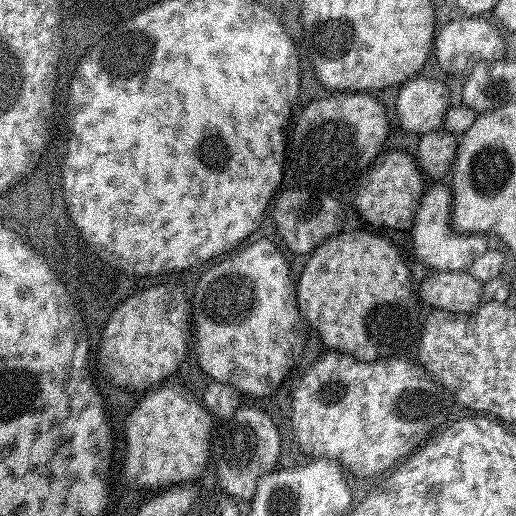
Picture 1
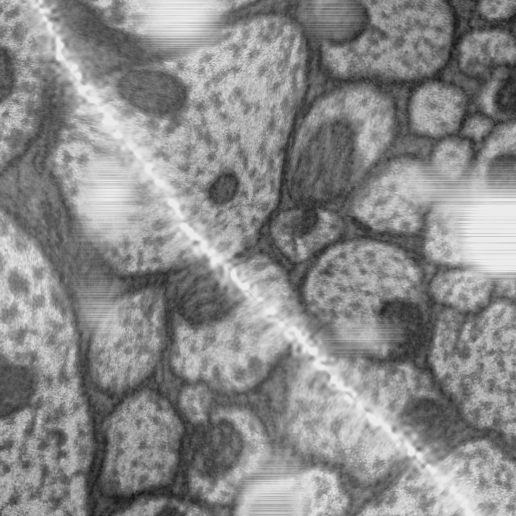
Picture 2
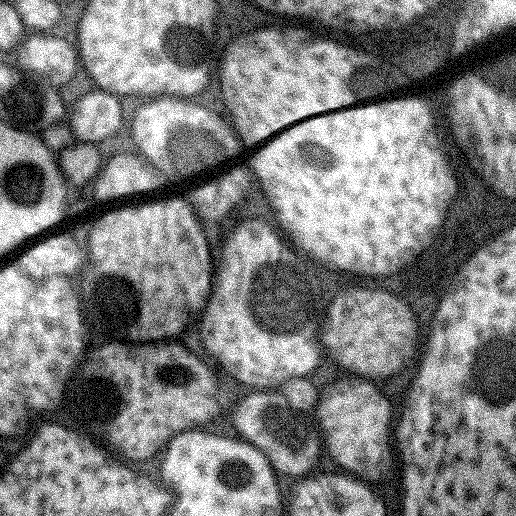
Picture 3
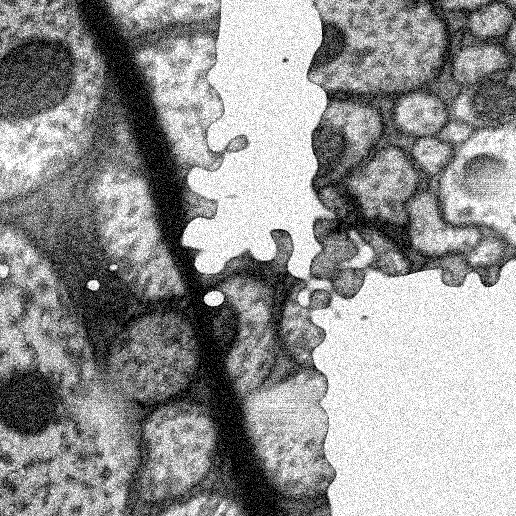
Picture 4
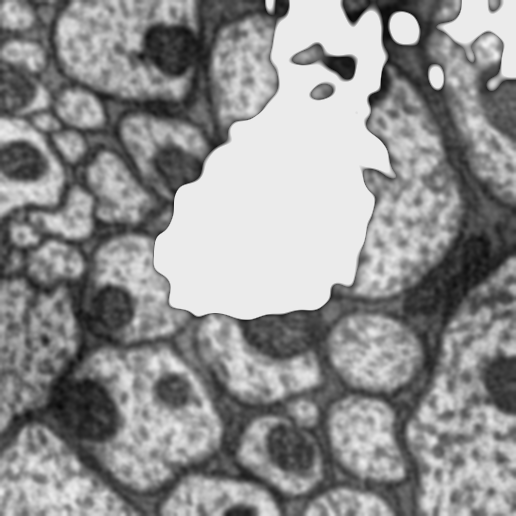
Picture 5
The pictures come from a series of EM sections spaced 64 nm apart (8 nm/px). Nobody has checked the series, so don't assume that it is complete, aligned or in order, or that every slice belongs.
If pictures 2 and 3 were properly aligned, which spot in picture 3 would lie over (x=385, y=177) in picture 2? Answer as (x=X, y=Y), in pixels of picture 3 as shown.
(x=137, y=168)

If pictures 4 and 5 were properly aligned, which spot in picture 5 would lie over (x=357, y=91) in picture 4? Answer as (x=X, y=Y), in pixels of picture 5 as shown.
(x=136, y=94)

